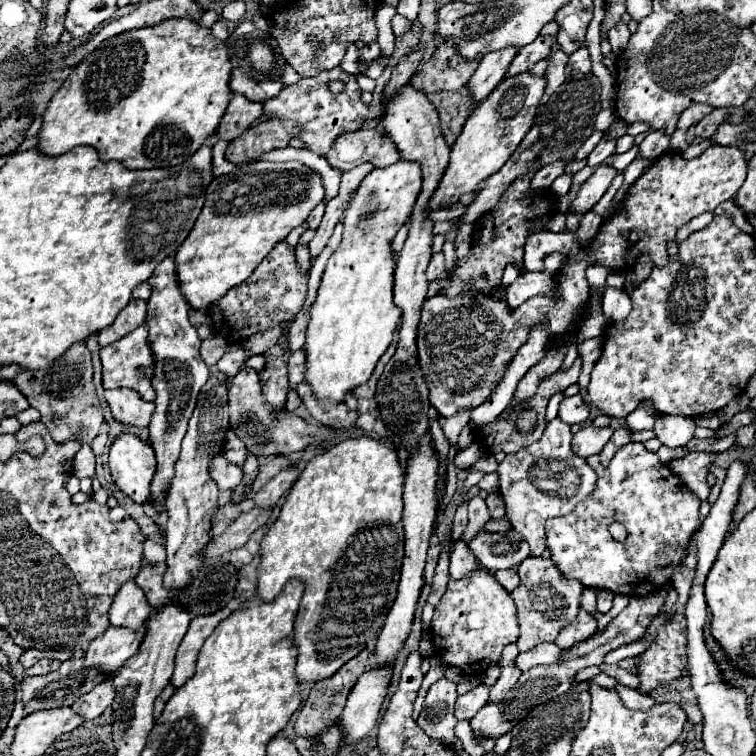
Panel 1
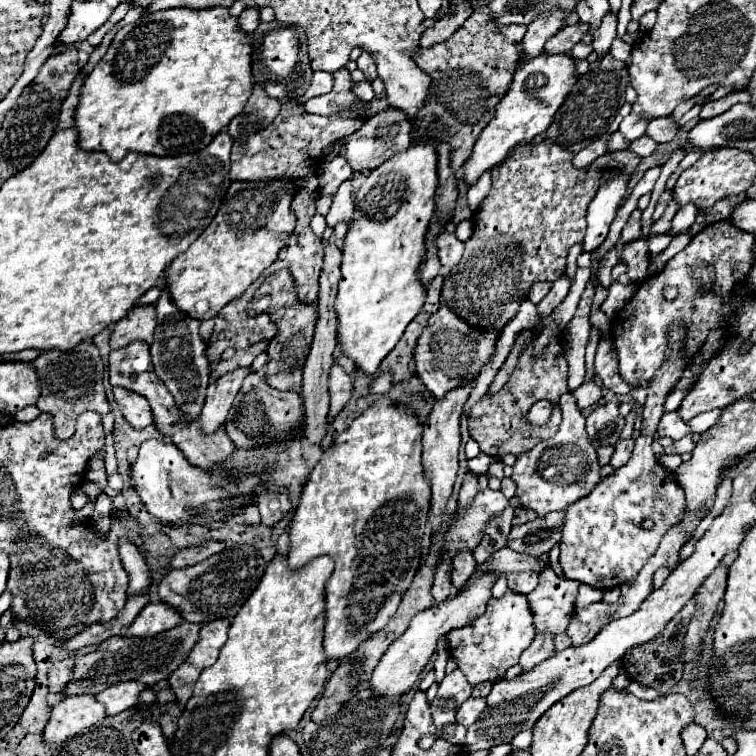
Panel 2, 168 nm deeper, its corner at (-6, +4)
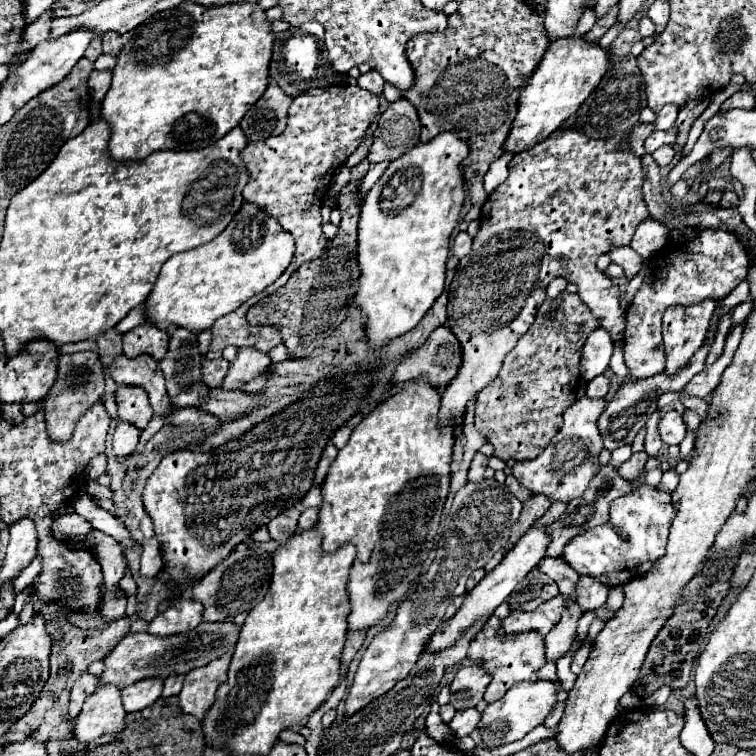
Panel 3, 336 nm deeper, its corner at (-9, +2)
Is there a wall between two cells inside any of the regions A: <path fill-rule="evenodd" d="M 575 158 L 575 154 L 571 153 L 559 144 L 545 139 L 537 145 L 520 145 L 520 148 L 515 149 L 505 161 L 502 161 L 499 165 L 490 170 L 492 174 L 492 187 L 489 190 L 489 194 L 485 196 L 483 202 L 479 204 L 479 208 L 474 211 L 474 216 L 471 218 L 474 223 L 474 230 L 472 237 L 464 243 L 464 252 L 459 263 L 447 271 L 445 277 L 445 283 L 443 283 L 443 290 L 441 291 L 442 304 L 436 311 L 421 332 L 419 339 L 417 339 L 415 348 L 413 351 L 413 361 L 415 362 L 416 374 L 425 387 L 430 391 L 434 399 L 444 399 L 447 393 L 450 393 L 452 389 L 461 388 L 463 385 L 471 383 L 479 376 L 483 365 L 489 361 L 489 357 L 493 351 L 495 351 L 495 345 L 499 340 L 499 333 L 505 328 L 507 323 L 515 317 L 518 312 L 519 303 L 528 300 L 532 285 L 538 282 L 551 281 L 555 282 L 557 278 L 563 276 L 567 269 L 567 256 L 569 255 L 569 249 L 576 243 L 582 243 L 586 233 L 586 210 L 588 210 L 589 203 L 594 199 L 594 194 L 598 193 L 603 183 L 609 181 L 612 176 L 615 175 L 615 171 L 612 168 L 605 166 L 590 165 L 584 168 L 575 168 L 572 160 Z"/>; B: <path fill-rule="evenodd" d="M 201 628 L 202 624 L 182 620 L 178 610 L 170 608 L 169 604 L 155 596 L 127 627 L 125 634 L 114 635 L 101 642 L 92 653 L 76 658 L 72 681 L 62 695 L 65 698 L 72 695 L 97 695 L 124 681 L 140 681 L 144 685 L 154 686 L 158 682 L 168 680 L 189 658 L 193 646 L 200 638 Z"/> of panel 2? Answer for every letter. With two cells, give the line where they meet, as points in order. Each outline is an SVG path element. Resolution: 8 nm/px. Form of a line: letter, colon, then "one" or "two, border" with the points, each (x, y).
A: two, border (443, 303), (469, 324), (483, 330), (494, 329), (498, 333)
B: two, border (181, 619), (172, 628), (152, 636), (135, 637), (124, 635)

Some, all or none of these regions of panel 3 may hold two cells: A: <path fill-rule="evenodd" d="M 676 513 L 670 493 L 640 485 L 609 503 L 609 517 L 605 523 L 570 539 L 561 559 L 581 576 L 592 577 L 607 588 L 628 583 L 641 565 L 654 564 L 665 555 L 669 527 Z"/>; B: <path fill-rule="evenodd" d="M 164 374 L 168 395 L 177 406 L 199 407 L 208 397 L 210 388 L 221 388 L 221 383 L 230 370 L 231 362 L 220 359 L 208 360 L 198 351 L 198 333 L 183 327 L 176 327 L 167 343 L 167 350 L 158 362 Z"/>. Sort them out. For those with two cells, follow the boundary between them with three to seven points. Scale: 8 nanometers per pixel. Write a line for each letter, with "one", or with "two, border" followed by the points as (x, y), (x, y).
A: one
B: two, border (203, 358), (200, 364), (200, 377), (210, 387)

